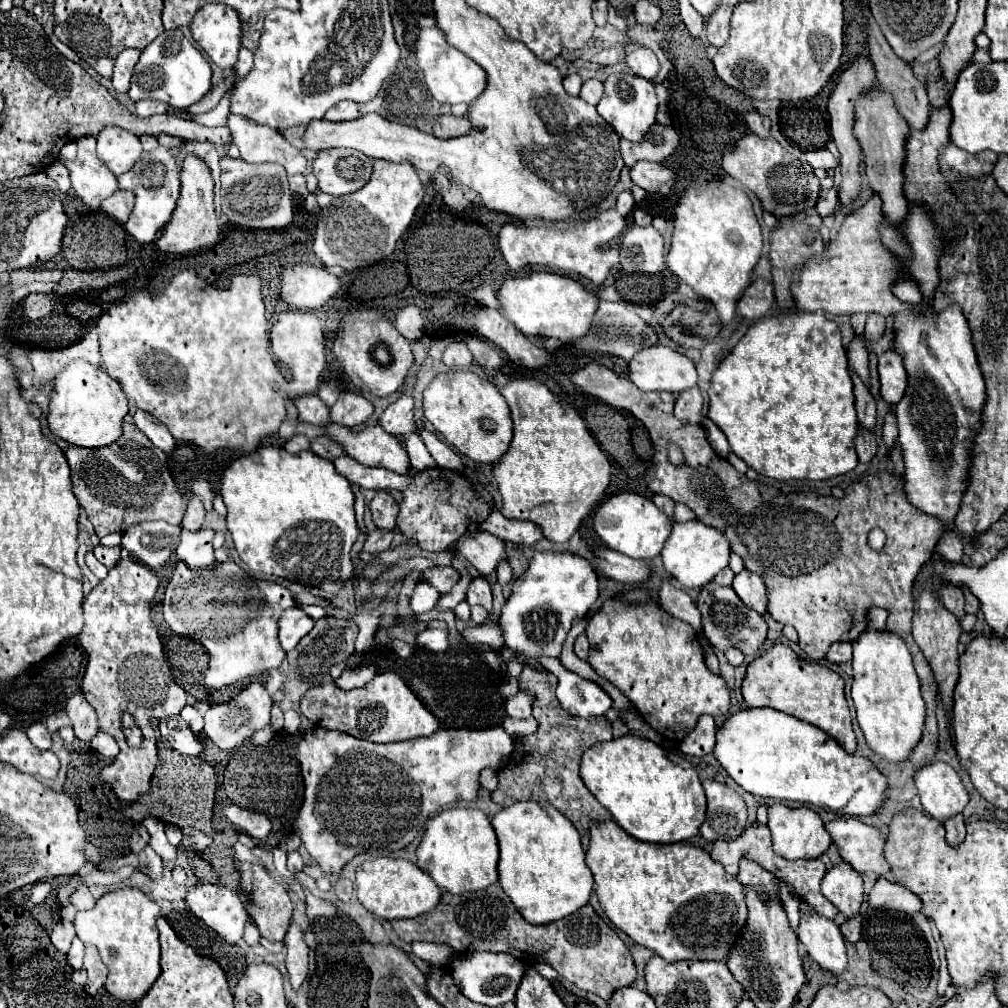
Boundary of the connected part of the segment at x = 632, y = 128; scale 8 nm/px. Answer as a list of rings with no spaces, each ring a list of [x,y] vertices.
[[[614,73],[604,81],[604,95],[598,103],[598,115],[612,125],[612,129],[628,141],[640,143],[644,141],[646,133],[652,129],[656,123],[656,113],[658,113],[658,99],[654,93],[654,85],[650,81],[644,81],[636,75],[630,73]]]

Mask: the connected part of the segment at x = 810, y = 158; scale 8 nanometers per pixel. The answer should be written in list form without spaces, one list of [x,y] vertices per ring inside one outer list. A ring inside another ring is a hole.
[[[816,149],[806,153],[806,161],[812,167],[822,167],[822,169],[834,169],[838,165],[838,159],[828,151],[828,149]]]

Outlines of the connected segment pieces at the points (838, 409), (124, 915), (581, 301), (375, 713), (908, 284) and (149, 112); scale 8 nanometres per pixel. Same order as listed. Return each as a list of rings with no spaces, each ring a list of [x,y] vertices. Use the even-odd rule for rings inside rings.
[[[816,311],[816,313],[786,313],[784,317],[778,317],[778,315],[780,313],[756,321],[748,329],[748,333],[738,341],[738,345],[730,351],[730,355],[722,359],[722,363],[714,371],[712,385],[708,389],[708,395],[710,395],[708,417],[726,433],[732,451],[740,459],[744,459],[748,463],[748,467],[756,469],[758,473],[762,473],[766,477],[772,477],[772,479],[778,479],[778,481],[788,481],[788,479],[822,481],[822,479],[832,479],[836,475],[844,475],[858,465],[856,451],[854,451],[854,439],[856,439],[856,433],[858,433],[858,417],[856,417],[856,407],[854,407],[854,383],[852,383],[852,377],[850,377],[850,371],[848,371],[848,359],[846,359],[846,351],[842,347],[840,329],[834,321],[826,319],[826,315],[822,311]]]
[[[118,887],[96,901],[96,907],[78,911],[74,919],[78,937],[96,945],[104,965],[108,967],[106,989],[122,1001],[138,1001],[160,975],[160,943],[156,917],[160,907],[148,899],[138,887]]]
[[[532,273],[516,281],[506,279],[498,291],[498,303],[502,305],[506,319],[510,319],[524,335],[540,335],[540,337],[556,337],[560,341],[572,341],[588,333],[588,327],[592,325],[600,299],[570,277],[556,273]]]
[[[392,671],[380,673],[364,687],[352,691],[344,691],[334,683],[318,685],[310,689],[300,701],[300,713],[304,713],[320,727],[344,731],[358,739],[374,743],[392,743],[392,741],[406,741],[422,735],[432,735],[440,727],[438,719],[424,707],[424,703],[412,693],[412,689]]]
[[[902,279],[902,281],[898,281],[894,287],[896,287],[896,289],[892,289],[892,291],[896,293],[896,297],[902,299],[902,301],[906,301],[906,303],[910,303],[910,305],[916,305],[916,303],[922,299],[918,285],[912,283],[910,279],[908,279],[908,281]]]
[[[154,99],[136,101],[136,115],[138,115],[138,117],[162,115],[162,113],[166,113],[166,109],[168,109],[168,105],[164,105],[162,101],[154,101]]]

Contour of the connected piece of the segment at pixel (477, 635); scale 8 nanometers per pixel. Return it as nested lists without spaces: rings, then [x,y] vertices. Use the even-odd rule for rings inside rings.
[[[496,619],[490,621],[488,625],[484,623],[484,625],[480,625],[480,627],[466,627],[466,629],[462,629],[460,633],[462,633],[464,639],[470,641],[470,643],[486,643],[486,645],[490,645],[490,647],[494,647],[494,649],[502,649],[502,635],[500,635],[500,631],[498,631]]]

